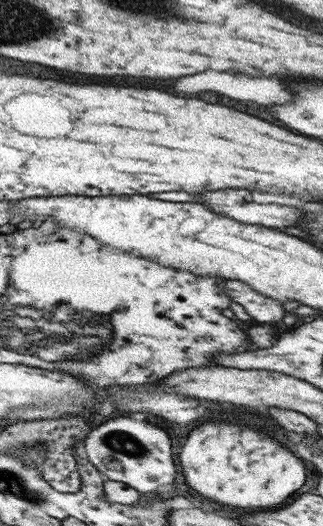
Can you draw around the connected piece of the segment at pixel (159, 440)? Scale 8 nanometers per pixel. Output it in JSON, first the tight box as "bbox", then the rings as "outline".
{"bbox":[83,416,175,493],"outline":[[[120,416],[93,427],[83,440],[85,458],[108,480],[122,482],[138,493],[159,493],[173,486],[175,466],[171,444],[161,428],[155,428],[141,417]]]}

